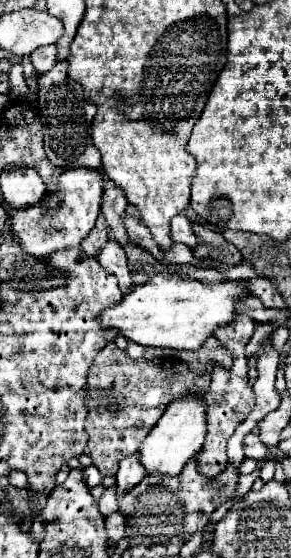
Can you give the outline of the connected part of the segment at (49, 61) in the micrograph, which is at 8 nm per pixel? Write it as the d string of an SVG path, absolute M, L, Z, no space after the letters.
M41 46L39 50L35 50L35 54L31 54L31 64L35 72L45 74L47 70L51 70L55 66L55 56L57 56L55 46Z

